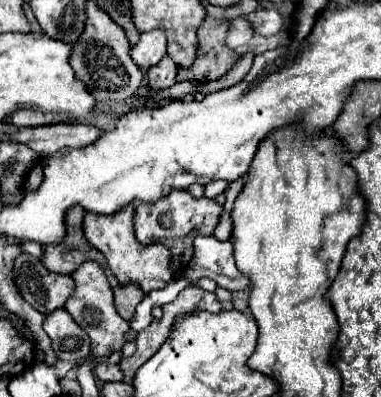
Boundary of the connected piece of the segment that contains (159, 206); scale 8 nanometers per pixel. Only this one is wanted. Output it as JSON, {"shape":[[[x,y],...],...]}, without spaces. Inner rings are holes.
{"shape":[[[187,190],[171,192],[169,196],[161,198],[157,204],[139,204],[135,208],[135,234],[141,244],[165,244],[173,252],[173,262],[177,264],[177,272],[185,264],[189,264],[193,256],[193,238],[199,234],[213,234],[215,226],[219,224],[223,206],[209,198],[195,198]]]}

